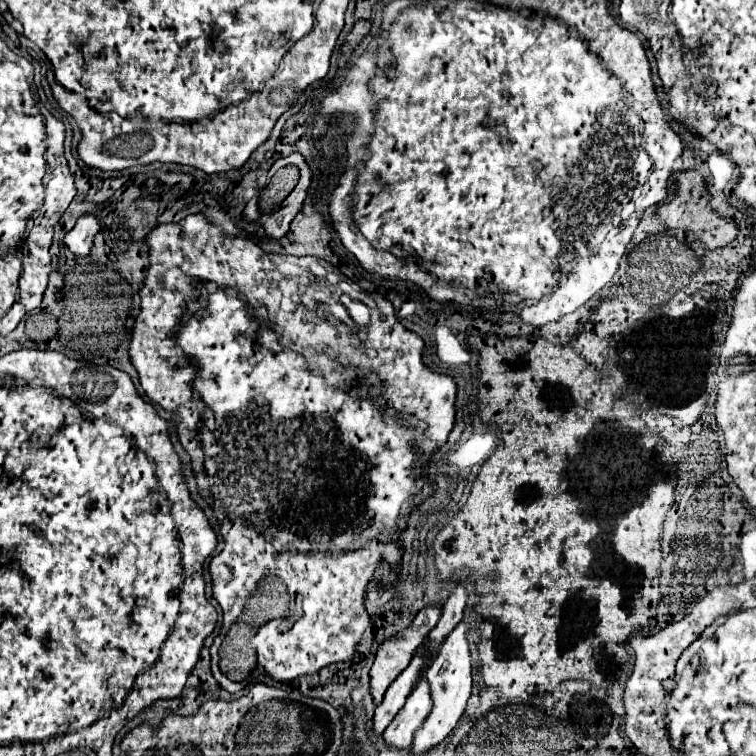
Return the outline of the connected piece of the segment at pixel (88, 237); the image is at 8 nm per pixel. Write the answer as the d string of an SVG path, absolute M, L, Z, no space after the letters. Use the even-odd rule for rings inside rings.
M83 215L75 227L65 235L65 245L77 257L87 257L93 247L93 237L101 229L101 223L93 215Z

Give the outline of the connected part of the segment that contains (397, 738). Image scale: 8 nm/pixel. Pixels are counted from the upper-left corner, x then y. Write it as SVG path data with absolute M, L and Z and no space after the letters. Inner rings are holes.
M423 677L417 687L407 697L407 703L397 713L397 717L389 723L389 727L383 731L383 739L389 747L409 747L413 743L415 731L421 727L421 723L429 717L429 711L433 709L431 699L431 687L427 677Z

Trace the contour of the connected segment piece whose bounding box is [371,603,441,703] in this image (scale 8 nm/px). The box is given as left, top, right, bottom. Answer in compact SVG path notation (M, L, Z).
M433 603L421 609L415 621L405 631L379 645L375 663L371 667L371 695L375 703L381 703L387 687L409 665L413 651L417 651L417 647L427 639L429 631L437 625L439 617L441 617L441 603Z

